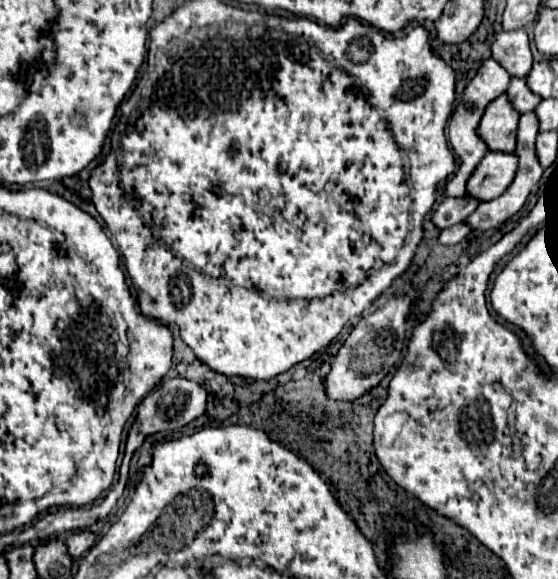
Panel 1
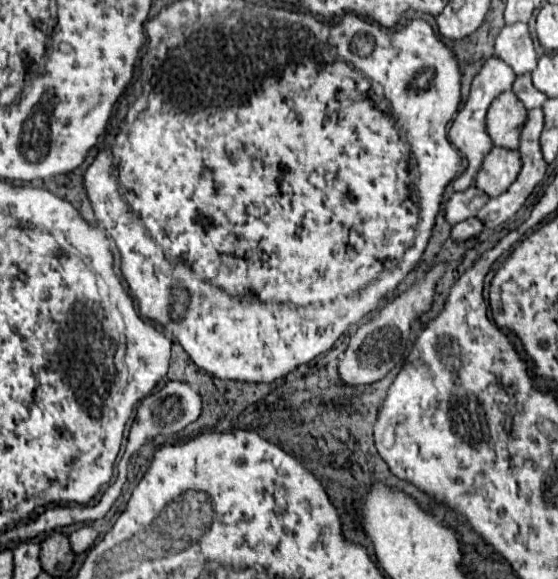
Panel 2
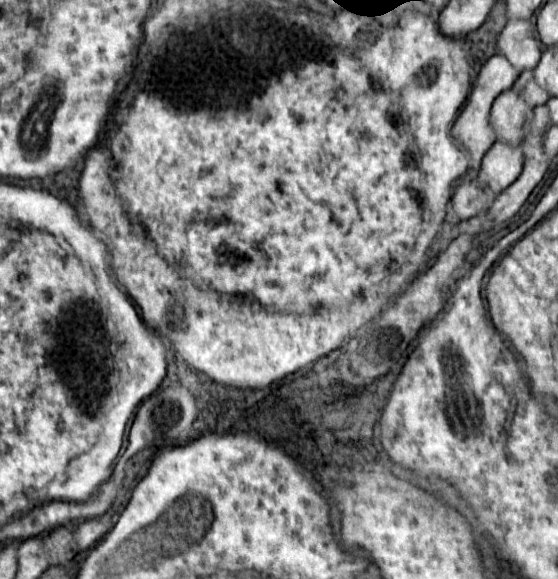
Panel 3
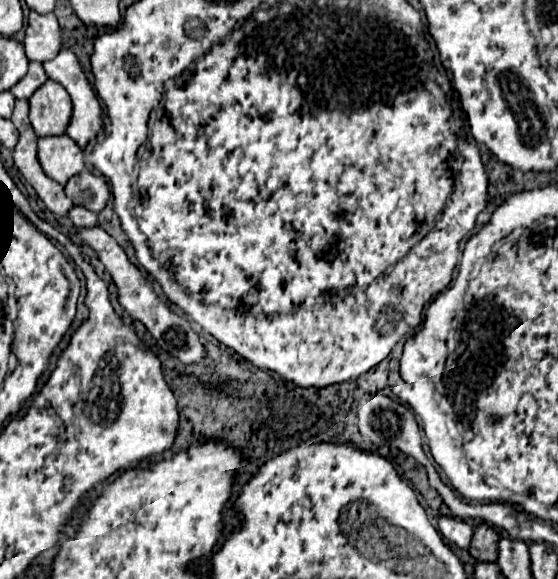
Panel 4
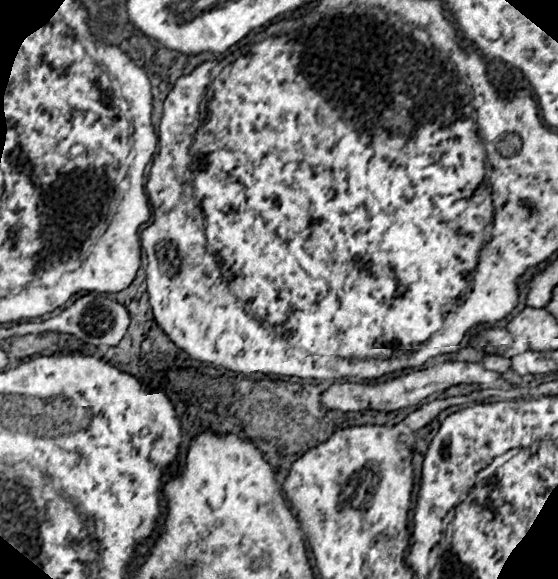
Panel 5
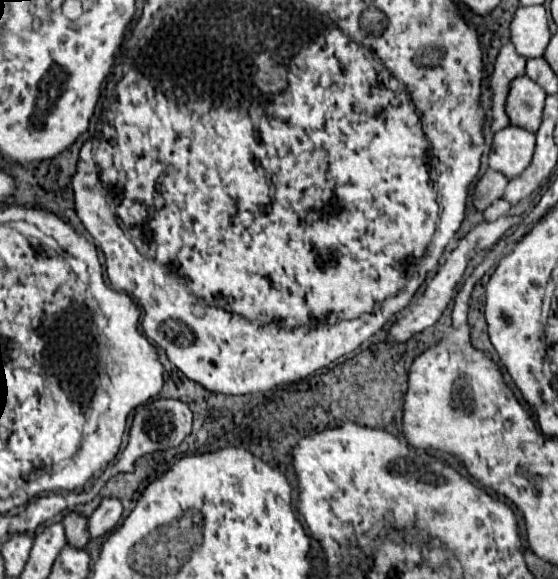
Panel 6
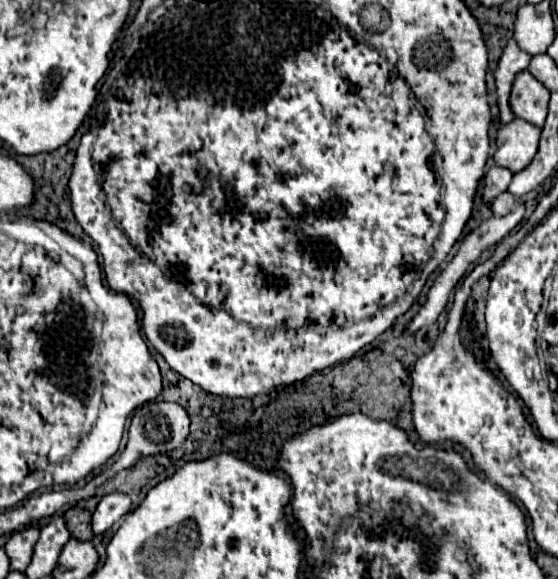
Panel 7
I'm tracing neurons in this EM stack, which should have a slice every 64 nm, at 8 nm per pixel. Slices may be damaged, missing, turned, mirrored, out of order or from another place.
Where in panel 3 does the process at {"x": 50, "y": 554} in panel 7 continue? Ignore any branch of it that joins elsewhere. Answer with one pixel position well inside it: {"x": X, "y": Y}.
{"x": 32, "y": 561}

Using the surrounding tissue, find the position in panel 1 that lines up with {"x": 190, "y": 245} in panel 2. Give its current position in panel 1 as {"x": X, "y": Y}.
{"x": 190, "y": 245}

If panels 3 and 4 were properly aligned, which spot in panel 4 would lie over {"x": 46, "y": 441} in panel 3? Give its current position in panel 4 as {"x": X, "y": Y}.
{"x": 504, "y": 444}

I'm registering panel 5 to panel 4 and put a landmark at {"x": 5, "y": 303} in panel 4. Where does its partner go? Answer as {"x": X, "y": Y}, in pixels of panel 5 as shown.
{"x": 494, "y": 477}

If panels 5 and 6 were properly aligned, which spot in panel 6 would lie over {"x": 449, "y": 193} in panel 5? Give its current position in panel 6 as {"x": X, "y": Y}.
{"x": 356, "y": 102}

